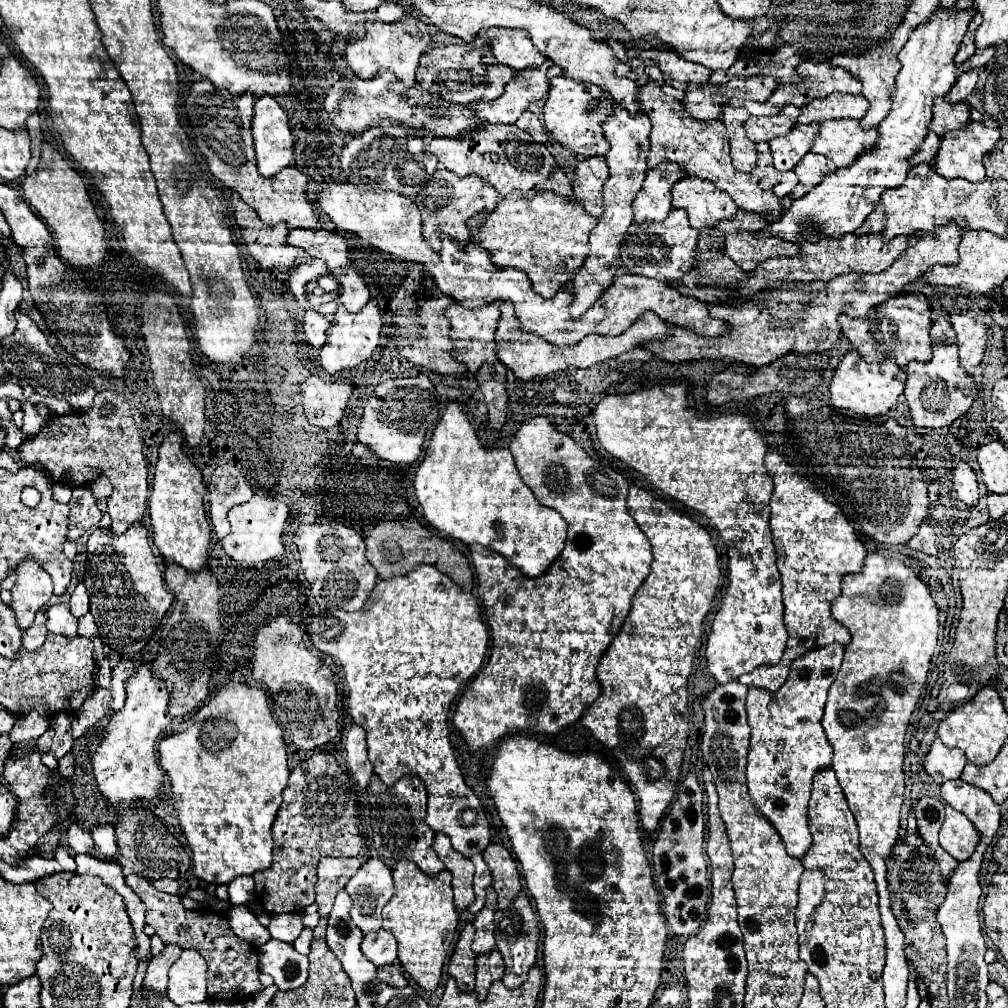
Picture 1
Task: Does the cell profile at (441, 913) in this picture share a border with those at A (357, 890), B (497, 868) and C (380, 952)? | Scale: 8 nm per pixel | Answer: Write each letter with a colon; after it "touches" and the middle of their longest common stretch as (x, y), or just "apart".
A: touches (390, 898)
B: apart
C: touches (396, 942)

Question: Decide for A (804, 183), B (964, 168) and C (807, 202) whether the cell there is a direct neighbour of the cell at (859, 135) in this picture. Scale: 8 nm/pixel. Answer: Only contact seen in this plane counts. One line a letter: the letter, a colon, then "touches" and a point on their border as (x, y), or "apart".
A: touches (825, 157)
B: apart
C: touches (861, 152)

